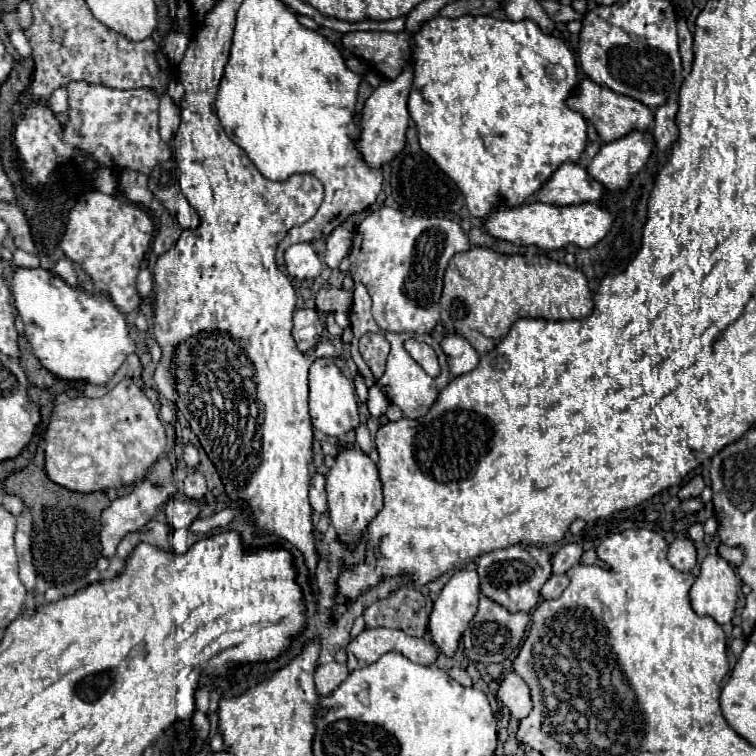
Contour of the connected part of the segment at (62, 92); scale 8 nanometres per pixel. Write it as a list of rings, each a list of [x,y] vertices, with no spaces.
[[[56,88],[54,94],[50,96],[50,108],[56,112],[56,116],[60,120],[66,120],[66,112],[68,112],[68,92],[66,88]]]

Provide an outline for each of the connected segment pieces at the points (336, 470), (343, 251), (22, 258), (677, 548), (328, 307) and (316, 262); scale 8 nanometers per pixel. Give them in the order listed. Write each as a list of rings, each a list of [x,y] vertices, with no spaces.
[[[338,446],[338,454],[330,472],[326,474],[326,492],[328,492],[328,510],[330,520],[338,532],[338,538],[354,546],[354,538],[360,538],[368,522],[380,512],[382,508],[382,484],[378,478],[378,468],[372,458],[362,452],[358,446]]]
[[[338,226],[332,230],[332,234],[326,238],[326,254],[324,260],[330,268],[338,268],[340,260],[348,256],[352,248],[352,232],[346,230],[344,226]]]
[[[14,254],[14,264],[16,266],[26,266],[26,268],[38,268],[40,260],[32,254]]]
[[[676,538],[668,550],[670,564],[680,572],[690,572],[696,566],[696,548],[688,538]]]
[[[322,286],[316,294],[316,308],[320,312],[348,312],[348,308],[352,306],[352,292],[344,290],[344,288],[336,288],[336,286]]]
[[[292,244],[286,248],[286,268],[298,280],[312,280],[322,272],[322,262],[310,244]]]

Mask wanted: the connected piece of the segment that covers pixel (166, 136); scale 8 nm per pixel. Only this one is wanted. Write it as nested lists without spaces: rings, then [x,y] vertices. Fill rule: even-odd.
[[[164,94],[160,100],[160,136],[164,142],[168,142],[174,134],[176,128],[180,126],[180,110],[174,104],[174,100]]]

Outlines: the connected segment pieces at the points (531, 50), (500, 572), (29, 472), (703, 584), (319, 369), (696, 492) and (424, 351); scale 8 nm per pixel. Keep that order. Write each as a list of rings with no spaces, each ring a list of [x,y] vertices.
[[[434,16],[422,24],[422,28],[414,34],[414,48],[412,48],[412,70],[414,70],[414,84],[408,98],[408,112],[410,118],[416,122],[418,138],[422,150],[444,170],[456,186],[462,190],[468,210],[476,218],[488,216],[488,208],[492,208],[492,200],[496,200],[496,192],[504,192],[512,204],[524,204],[528,202],[556,172],[556,168],[564,162],[578,162],[584,148],[586,148],[586,120],[580,112],[574,112],[566,106],[566,98],[572,94],[574,86],[578,84],[576,78],[576,58],[568,50],[568,46],[550,34],[540,32],[536,24],[530,20],[512,22],[512,20],[498,20],[492,16],[458,16],[458,18],[444,18]]]
[[[516,544],[482,554],[476,562],[476,572],[480,576],[480,594],[504,606],[508,612],[530,612],[538,604],[542,584],[552,576],[550,554],[538,546]]]
[[[44,442],[38,444],[36,456],[26,468],[10,474],[4,480],[4,492],[20,496],[32,512],[32,558],[36,572],[46,582],[52,582],[56,586],[66,586],[84,580],[88,570],[94,568],[96,560],[100,558],[100,512],[110,504],[108,496],[104,492],[72,492],[48,480],[44,472]]]
[[[708,554],[700,564],[700,574],[690,590],[692,608],[698,616],[712,616],[718,624],[726,624],[734,616],[738,580],[734,566],[720,554]]]
[[[316,358],[310,366],[310,418],[316,430],[334,438],[344,438],[348,430],[360,424],[354,384],[340,372],[332,358]]]
[[[698,474],[698,476],[690,478],[690,480],[680,488],[678,498],[680,498],[680,500],[686,500],[686,498],[698,498],[702,490],[704,490],[704,480],[702,480],[702,476]]]
[[[410,338],[410,340],[406,340],[404,346],[408,348],[408,354],[410,354],[430,376],[436,376],[436,374],[440,372],[440,364],[438,364],[436,352],[434,352],[428,344]]]

